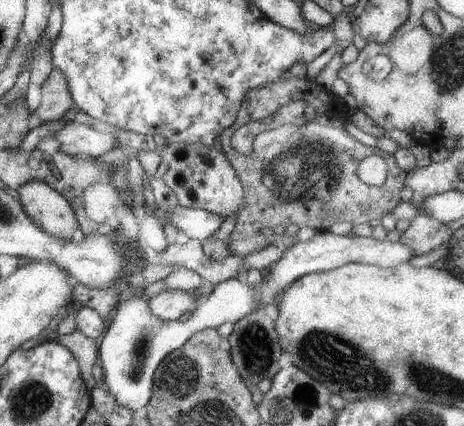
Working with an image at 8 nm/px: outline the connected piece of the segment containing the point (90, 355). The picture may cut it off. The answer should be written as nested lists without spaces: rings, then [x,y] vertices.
[[[75,330],[66,336],[57,335],[59,343],[66,345],[80,361],[83,379],[91,390],[97,387],[97,379],[93,377],[93,367],[100,364],[100,341],[87,337],[83,332]]]

